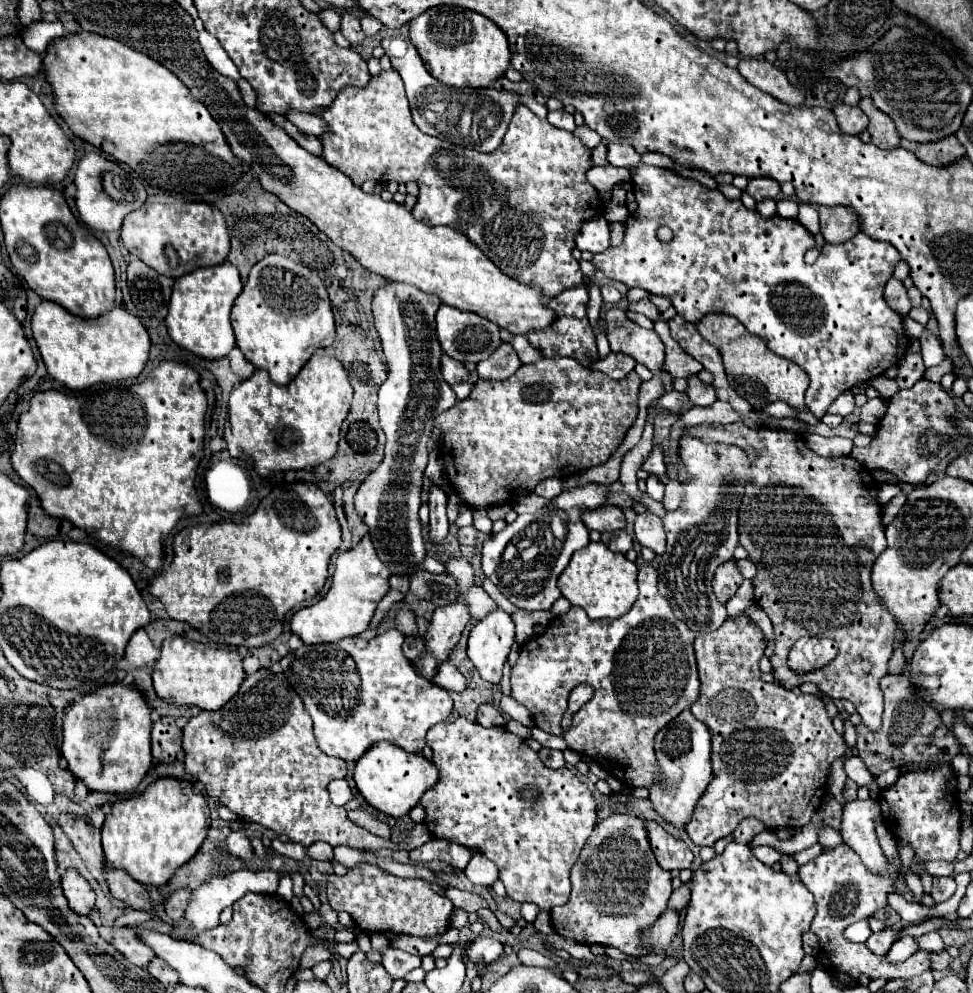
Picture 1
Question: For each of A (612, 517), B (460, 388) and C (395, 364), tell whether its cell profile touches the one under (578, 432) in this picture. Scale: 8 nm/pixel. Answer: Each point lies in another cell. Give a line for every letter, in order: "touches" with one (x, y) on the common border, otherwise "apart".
A: apart
B: touches (471, 390)
C: touches (442, 412)

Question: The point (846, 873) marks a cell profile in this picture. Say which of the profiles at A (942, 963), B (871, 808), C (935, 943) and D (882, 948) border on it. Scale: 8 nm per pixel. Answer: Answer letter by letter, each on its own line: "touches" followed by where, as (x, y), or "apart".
A: touches (929, 961)
B: touches (863, 861)
C: touches (924, 950)
D: touches (872, 952)

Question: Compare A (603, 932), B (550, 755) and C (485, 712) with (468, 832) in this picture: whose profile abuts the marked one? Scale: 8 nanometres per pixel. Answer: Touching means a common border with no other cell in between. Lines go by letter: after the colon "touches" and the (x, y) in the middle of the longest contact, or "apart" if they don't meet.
A: touches (571, 869)
B: touches (548, 766)
C: touches (488, 726)

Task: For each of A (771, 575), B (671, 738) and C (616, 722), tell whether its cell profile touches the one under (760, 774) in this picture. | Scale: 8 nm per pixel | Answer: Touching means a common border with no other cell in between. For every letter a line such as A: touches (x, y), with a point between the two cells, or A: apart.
A: touches (783, 686)
B: touches (710, 761)
C: touches (697, 670)

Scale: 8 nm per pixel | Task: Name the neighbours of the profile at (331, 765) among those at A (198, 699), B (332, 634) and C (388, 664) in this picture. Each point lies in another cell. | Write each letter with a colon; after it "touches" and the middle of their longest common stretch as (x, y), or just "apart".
A: touches (228, 700)
B: apart
C: touches (311, 720)

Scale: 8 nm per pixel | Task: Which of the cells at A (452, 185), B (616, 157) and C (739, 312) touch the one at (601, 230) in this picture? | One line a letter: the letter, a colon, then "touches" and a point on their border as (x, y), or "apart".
A: touches (581, 227)
B: apart
C: touches (603, 251)

